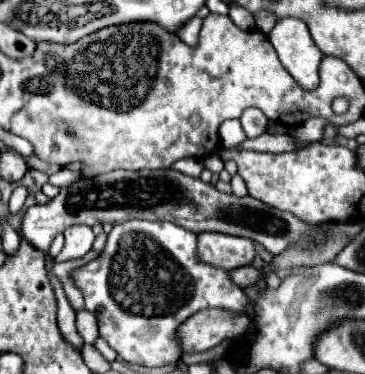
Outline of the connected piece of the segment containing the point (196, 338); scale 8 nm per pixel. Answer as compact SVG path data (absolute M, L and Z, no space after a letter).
M202 309L194 313L176 331L182 353L202 353L226 339L246 333L250 317L244 311Z

